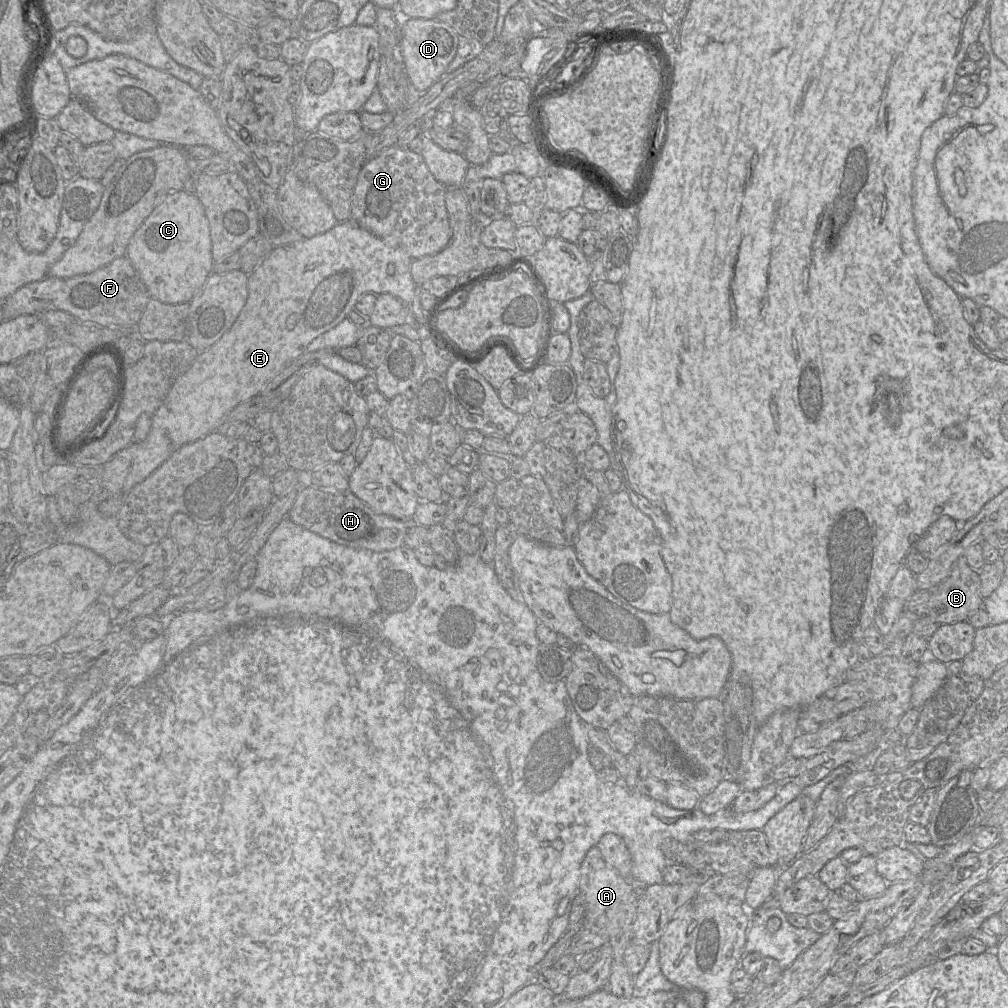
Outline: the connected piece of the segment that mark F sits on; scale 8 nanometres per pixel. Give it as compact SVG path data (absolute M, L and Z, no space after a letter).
M124 255L89 274L68 279L46 276L28 283L8 296L1 308L5 319L61 310L70 313L80 322L95 322L104 326L136 326L149 299L150 294L145 284L129 258Z

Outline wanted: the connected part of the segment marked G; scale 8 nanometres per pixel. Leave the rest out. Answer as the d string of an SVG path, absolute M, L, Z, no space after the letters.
M392 145L369 159L361 169L354 190L350 220L381 238L388 246L403 249L413 260L433 255L442 251L451 239L450 220L445 204L446 189L432 175L420 153Z

